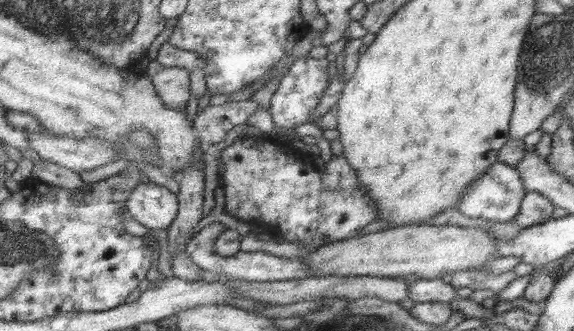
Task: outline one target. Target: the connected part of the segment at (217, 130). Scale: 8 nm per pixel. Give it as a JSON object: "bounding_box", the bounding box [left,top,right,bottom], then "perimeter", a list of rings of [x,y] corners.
{"bounding_box":[194,98,258,147],"perimeter":[[[250,98],[246,101],[230,101],[219,105],[209,104],[198,110],[194,120],[196,136],[204,147],[217,145],[228,136],[232,128],[252,118],[253,112],[258,107]]]}

